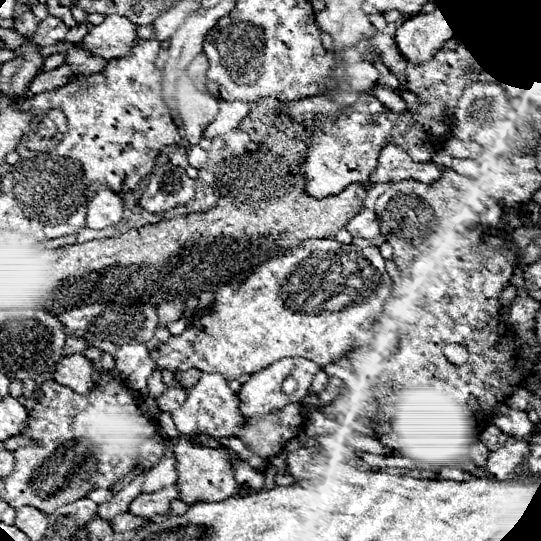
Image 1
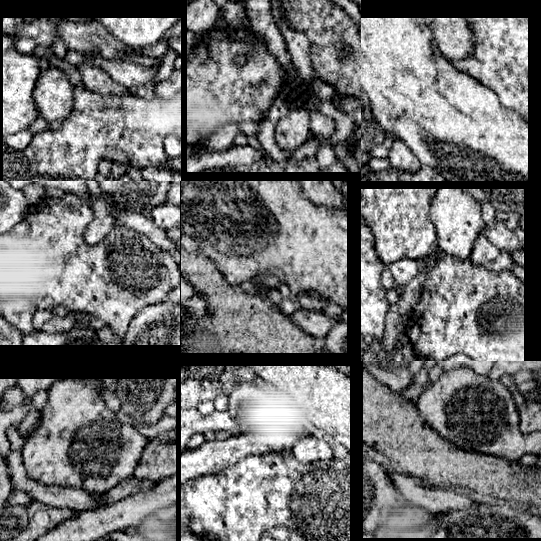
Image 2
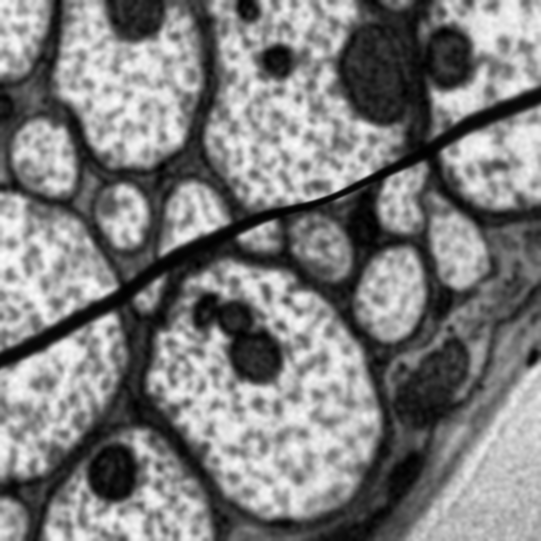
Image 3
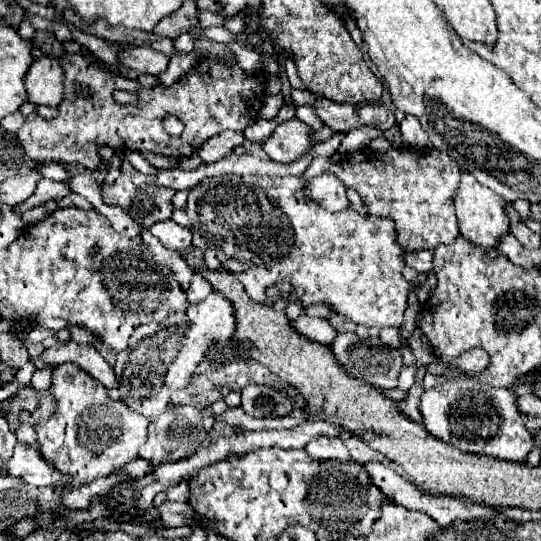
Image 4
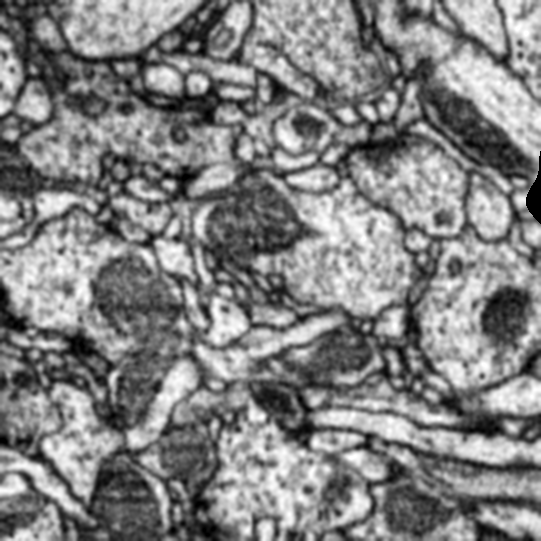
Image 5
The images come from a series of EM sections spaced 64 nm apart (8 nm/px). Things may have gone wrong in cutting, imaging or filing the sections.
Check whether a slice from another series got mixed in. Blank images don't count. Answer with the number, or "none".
3

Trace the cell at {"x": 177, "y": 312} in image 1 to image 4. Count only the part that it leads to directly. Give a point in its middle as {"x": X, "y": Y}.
{"x": 313, "y": 328}

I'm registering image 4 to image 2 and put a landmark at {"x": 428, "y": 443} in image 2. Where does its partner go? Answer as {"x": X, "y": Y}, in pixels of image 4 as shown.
{"x": 426, "y": 446}

